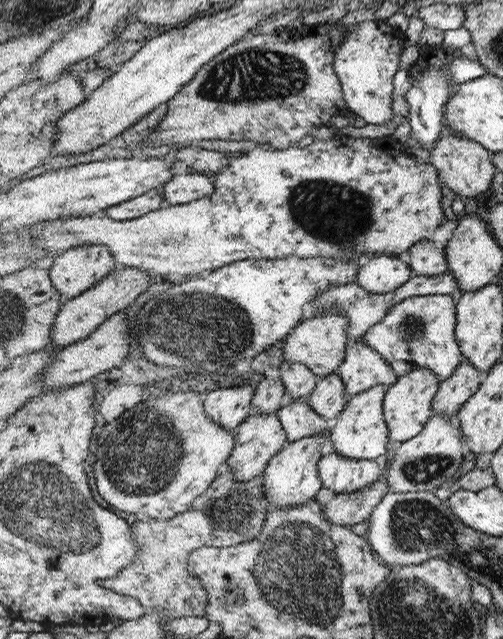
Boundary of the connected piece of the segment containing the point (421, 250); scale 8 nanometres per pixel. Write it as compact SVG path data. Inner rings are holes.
M423 240L413 244L409 251L409 265L417 277L435 277L448 271L444 246L433 240Z

